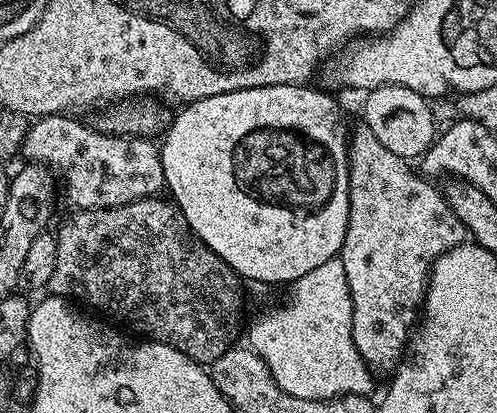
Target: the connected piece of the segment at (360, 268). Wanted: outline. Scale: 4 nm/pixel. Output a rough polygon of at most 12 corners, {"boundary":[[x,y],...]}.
{"boundary":[[349,131],[352,340],[401,362],[431,266],[467,241],[443,191]]}

